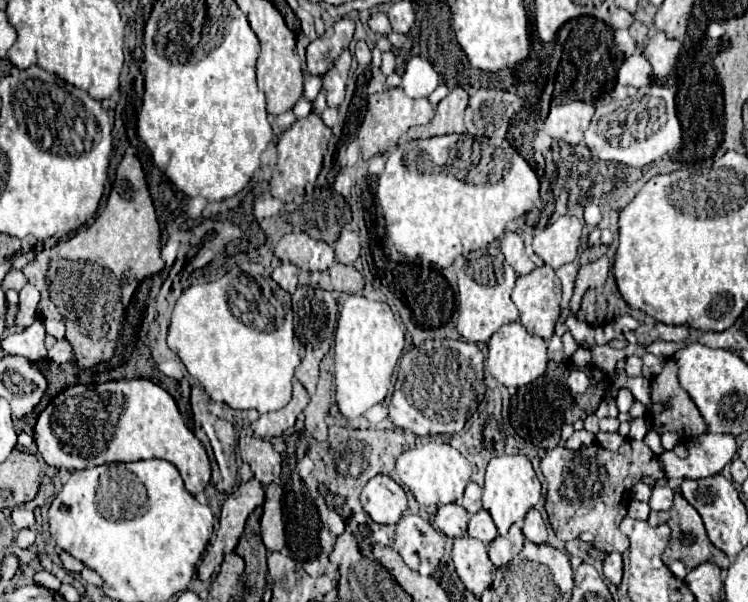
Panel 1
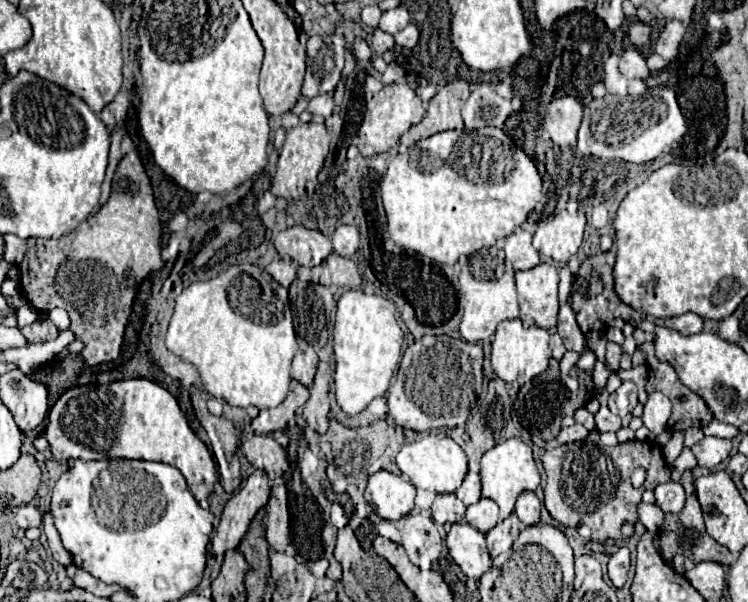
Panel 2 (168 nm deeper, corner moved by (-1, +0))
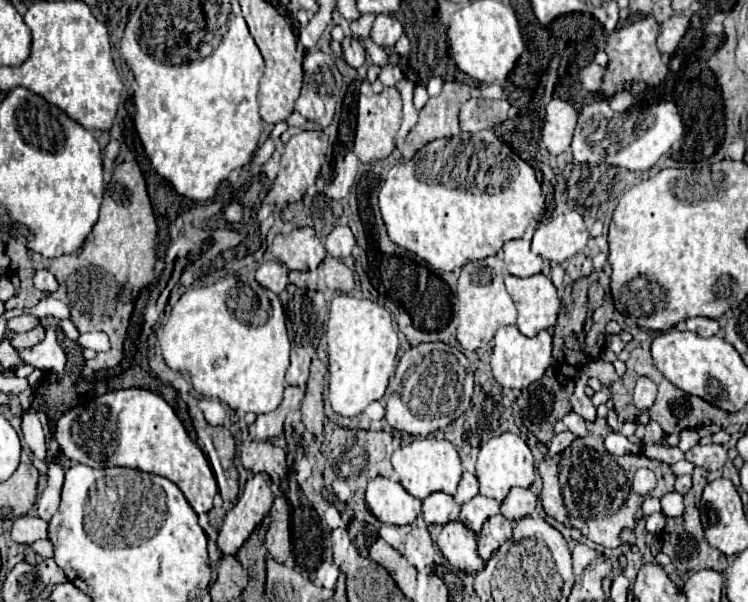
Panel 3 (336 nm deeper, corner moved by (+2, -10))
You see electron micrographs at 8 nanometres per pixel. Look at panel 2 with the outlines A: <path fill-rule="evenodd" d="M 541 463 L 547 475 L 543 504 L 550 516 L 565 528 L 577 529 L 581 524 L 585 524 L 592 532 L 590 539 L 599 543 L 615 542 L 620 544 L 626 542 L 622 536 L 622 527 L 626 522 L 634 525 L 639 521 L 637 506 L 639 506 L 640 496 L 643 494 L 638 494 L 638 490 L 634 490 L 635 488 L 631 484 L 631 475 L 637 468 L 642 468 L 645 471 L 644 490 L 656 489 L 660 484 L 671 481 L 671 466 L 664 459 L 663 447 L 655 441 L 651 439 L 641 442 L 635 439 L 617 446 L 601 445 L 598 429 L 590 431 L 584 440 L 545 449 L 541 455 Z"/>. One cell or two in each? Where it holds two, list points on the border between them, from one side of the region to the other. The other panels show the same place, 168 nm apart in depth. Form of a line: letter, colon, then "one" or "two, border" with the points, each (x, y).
A: one

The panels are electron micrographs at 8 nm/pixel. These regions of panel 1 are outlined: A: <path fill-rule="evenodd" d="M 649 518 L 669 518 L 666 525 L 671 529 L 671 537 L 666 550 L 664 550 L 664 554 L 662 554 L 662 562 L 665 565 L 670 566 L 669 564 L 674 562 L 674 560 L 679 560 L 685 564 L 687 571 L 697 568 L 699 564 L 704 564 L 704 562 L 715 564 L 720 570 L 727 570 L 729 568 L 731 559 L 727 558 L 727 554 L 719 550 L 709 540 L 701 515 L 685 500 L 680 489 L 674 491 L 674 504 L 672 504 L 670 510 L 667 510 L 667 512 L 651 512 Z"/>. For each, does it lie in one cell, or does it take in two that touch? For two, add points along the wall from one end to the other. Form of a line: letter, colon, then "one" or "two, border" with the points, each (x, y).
A: one

